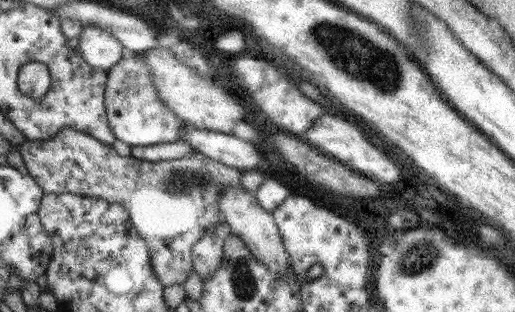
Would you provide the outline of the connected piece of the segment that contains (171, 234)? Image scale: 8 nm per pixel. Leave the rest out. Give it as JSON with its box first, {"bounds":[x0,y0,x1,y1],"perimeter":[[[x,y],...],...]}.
{"bounds":[18,127,245,287],"perimeter":[[[64,127],[50,140],[25,140],[18,145],[29,175],[40,185],[45,194],[72,193],[81,197],[99,198],[122,205],[129,213],[140,236],[146,241],[151,267],[163,287],[184,285],[194,271],[192,267],[193,246],[205,232],[225,221],[219,211],[220,195],[229,188],[241,188],[245,171],[213,161],[199,152],[171,161],[144,161],[133,157],[121,157],[112,144],[105,145],[86,133]]]}

